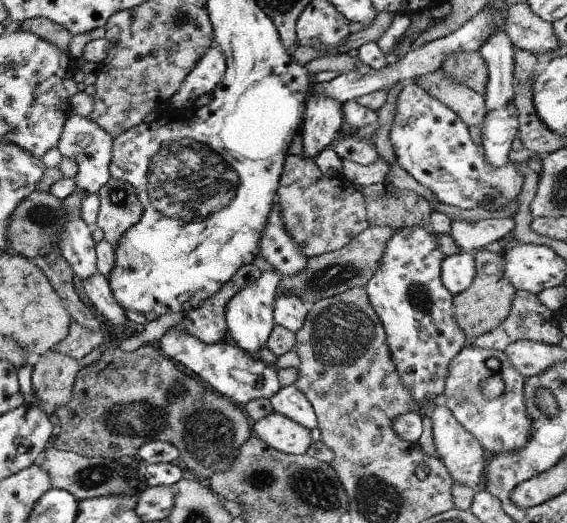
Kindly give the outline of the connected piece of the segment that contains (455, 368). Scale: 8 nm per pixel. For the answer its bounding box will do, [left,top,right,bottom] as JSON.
[440,344,531,456]

